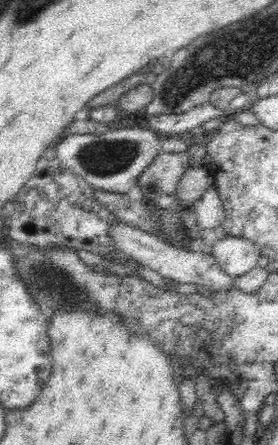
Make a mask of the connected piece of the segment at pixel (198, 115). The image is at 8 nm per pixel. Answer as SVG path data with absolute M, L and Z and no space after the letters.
M208 102L185 113L161 114L147 117L147 123L160 136L173 137L189 132L194 127L201 126L205 122L216 119L224 113L226 111L220 110Z

